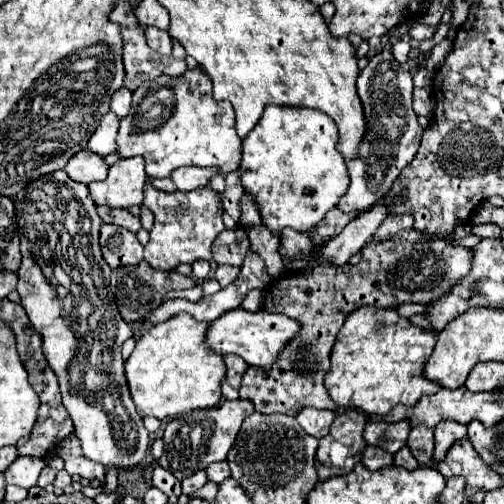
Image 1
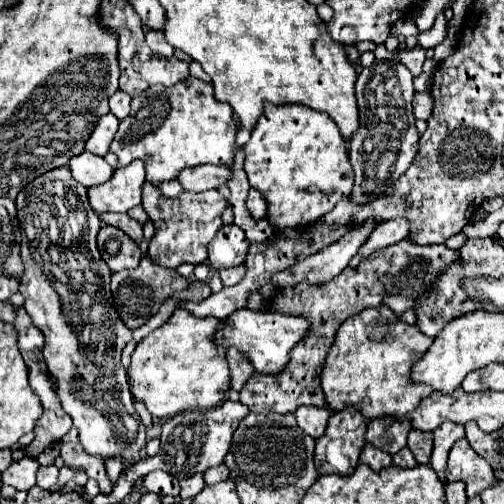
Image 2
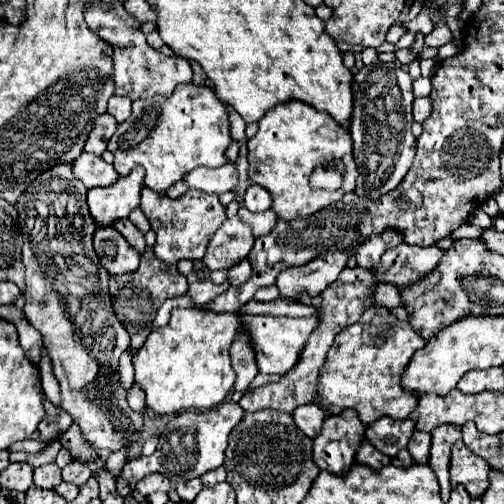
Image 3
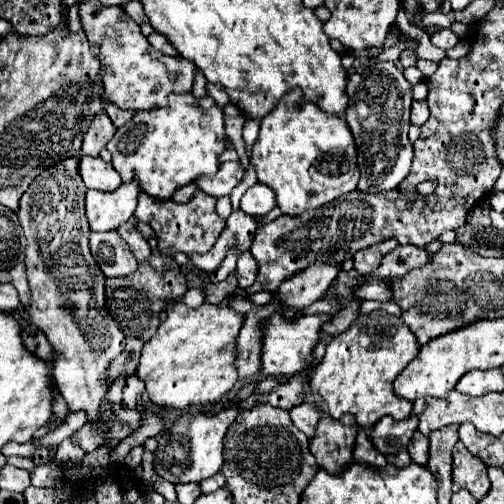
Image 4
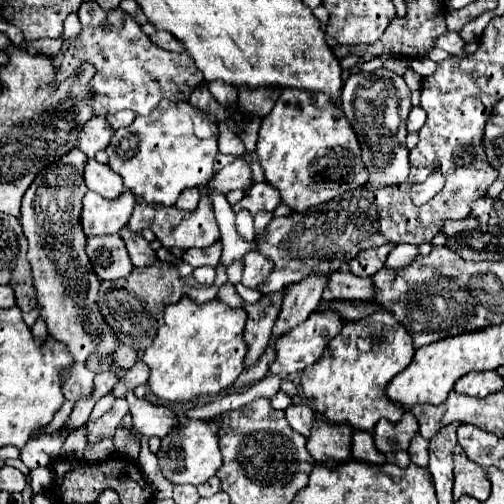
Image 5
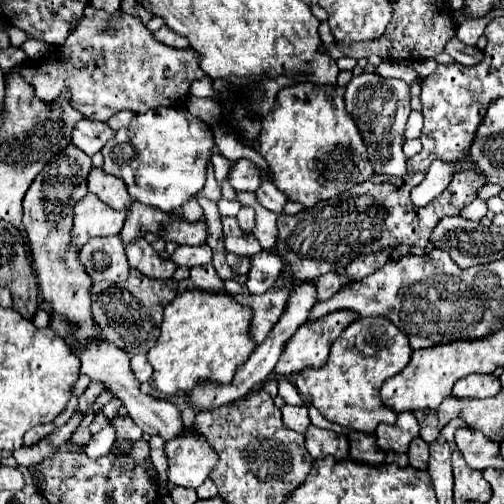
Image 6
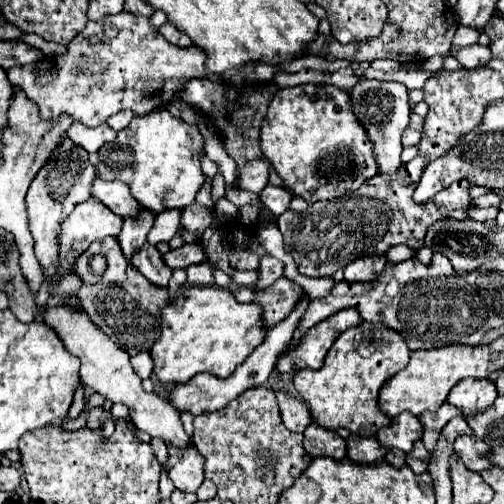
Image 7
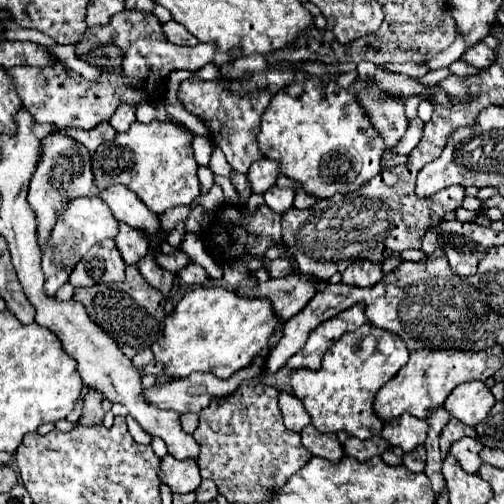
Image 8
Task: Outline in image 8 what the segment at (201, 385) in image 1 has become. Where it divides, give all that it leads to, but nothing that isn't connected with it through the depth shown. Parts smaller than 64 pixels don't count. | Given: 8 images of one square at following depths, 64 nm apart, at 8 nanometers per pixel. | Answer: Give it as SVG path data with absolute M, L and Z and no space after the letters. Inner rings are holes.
M204 284L184 294L184 298L176 304L174 312L166 318L164 336L152 346L152 352L154 358L166 366L164 372L172 378L184 378L190 372L212 372L218 378L226 380L238 370L244 370L252 364L252 360L268 346L268 340L278 326L280 326L280 318L276 316L270 300L242 298L236 292L230 292L222 286Z

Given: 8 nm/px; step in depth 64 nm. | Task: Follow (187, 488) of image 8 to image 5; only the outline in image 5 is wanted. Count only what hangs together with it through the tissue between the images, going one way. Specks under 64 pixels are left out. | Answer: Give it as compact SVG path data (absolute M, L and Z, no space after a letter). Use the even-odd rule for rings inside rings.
M182 420L166 438L162 438L162 446L158 450L158 464L162 474L172 484L204 484L208 478L212 478L220 464L220 448L216 440L216 424L206 424L202 420Z

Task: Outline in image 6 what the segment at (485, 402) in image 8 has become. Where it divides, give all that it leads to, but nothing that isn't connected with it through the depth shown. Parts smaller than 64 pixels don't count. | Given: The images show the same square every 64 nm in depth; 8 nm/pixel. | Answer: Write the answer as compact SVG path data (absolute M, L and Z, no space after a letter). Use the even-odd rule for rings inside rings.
M492 374L488 376L466 376L458 380L452 388L452 396L456 398L490 398L500 392L500 382Z

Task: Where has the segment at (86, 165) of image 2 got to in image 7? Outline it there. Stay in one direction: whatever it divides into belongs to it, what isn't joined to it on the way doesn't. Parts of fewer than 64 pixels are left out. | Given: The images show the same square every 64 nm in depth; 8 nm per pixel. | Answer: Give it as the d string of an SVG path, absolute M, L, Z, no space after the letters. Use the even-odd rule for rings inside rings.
M96 178L92 186L92 196L104 202L120 218L136 218L142 210L140 202L130 194L128 186L120 182L104 182Z

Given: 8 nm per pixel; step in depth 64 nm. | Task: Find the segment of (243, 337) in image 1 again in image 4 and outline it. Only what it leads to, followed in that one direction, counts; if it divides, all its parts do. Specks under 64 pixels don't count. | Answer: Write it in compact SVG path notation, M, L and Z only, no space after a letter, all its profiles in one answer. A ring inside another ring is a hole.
M278 314L264 324L264 354L262 354L262 374L266 376L292 376L302 372L312 364L314 348L322 340L322 326L332 320L330 314L310 314L300 316L296 324L284 324Z

